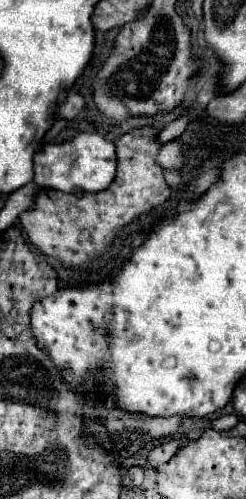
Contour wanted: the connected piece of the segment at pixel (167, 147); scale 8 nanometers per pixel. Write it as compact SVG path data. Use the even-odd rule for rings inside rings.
M173 139L173 141L165 143L159 151L157 161L167 171L167 183L171 187L179 185L179 181L181 181L179 173L181 173L181 167L183 167L183 145L181 145L181 141Z

